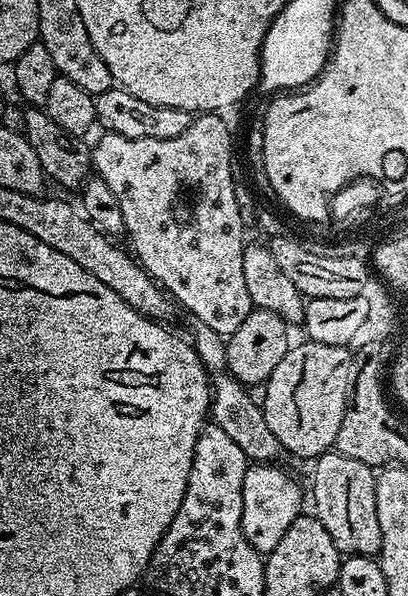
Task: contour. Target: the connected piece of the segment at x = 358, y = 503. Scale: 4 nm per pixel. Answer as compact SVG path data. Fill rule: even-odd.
M334 451L322 453L314 465L315 482L311 485L311 493L315 496L314 516L318 517L325 531L329 531L340 554L353 557L375 557L381 547L381 523L377 523L376 474L372 466L357 463L357 459L349 459L349 455L341 455Z

